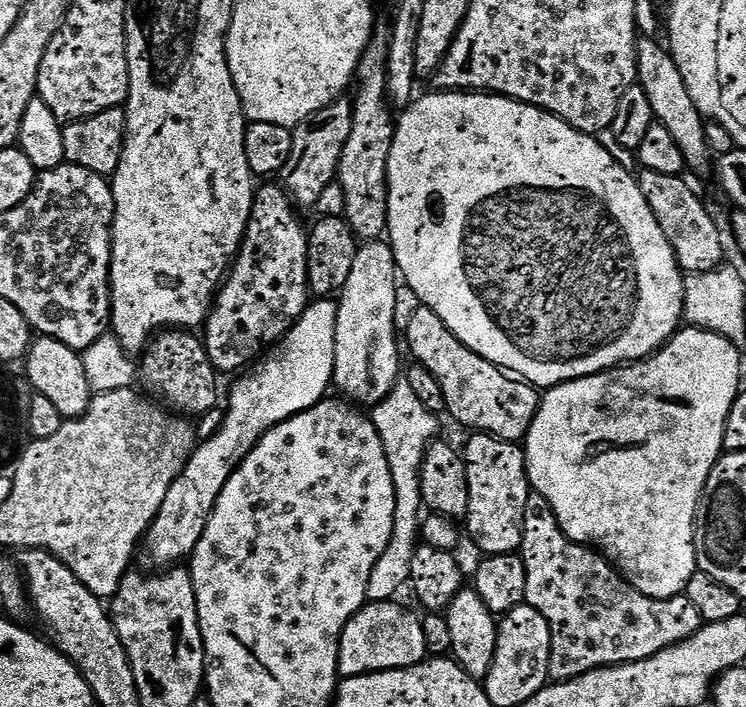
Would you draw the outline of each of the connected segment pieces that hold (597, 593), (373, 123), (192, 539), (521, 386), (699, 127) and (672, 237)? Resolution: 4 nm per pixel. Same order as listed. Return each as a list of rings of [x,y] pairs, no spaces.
[[[529,494],[526,498],[526,518],[522,530],[519,553],[526,566],[526,602],[546,618],[552,631],[549,677],[553,681],[573,680],[595,668],[609,668],[615,664],[629,664],[650,658],[686,638],[702,626],[694,602],[687,594],[665,600],[650,598],[624,579],[599,551],[576,544],[560,528],[558,518],[546,498]]]
[[[377,27],[356,67],[354,80],[357,85],[360,83],[360,89],[352,100],[354,126],[350,126],[350,142],[346,142],[346,150],[342,150],[336,171],[338,183],[346,194],[343,217],[360,242],[379,241],[388,231],[388,163],[396,133],[394,112],[388,99],[389,39],[389,29]]]
[[[313,299],[309,303],[308,309],[302,314],[302,318],[298,318],[298,322],[280,339],[280,343],[275,345],[251,371],[244,374],[249,374],[249,376],[241,375],[239,377],[241,380],[229,390],[228,412],[226,408],[220,428],[210,439],[200,440],[197,443],[196,451],[184,463],[180,477],[174,481],[166,494],[166,502],[162,502],[158,514],[152,520],[152,525],[148,527],[146,545],[148,544],[148,556],[154,563],[164,564],[160,566],[176,566],[187,561],[198,546],[198,542],[210,522],[210,514],[214,510],[226,482],[232,476],[232,472],[240,467],[240,463],[252,453],[256,443],[271,428],[276,428],[299,412],[310,410],[329,395],[328,388],[330,389],[330,385],[333,383],[332,376],[334,374],[336,310],[337,301],[335,299]]]
[[[421,306],[406,331],[408,348],[413,352],[415,363],[420,364],[442,386],[446,398],[447,415],[452,415],[460,424],[472,428],[473,433],[497,436],[500,440],[523,441],[540,408],[541,393],[533,385],[513,378],[495,364],[482,359],[470,350],[434,314],[434,310]]]
[[[640,38],[636,41],[636,70],[639,87],[646,90],[646,98],[650,98],[650,106],[656,115],[655,123],[666,126],[670,134],[674,134],[674,142],[682,150],[685,165],[698,175],[709,175],[714,164],[714,155],[707,144],[706,118],[694,106],[694,98],[690,98],[690,90],[686,90],[686,82],[682,82],[682,70],[674,62],[672,53],[659,39]]]
[[[645,171],[639,173],[638,179],[650,210],[654,210],[658,226],[662,226],[662,234],[666,234],[666,242],[670,242],[674,250],[681,272],[697,276],[721,267],[725,260],[720,228],[716,225],[715,218],[704,209],[699,194],[687,184],[687,179],[684,176]]]

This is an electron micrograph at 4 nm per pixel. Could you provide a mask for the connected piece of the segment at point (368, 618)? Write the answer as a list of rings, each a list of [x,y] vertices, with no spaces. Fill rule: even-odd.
[[[368,602],[348,619],[338,646],[341,677],[389,672],[395,668],[412,668],[425,663],[428,647],[423,619],[396,603],[400,602]]]

